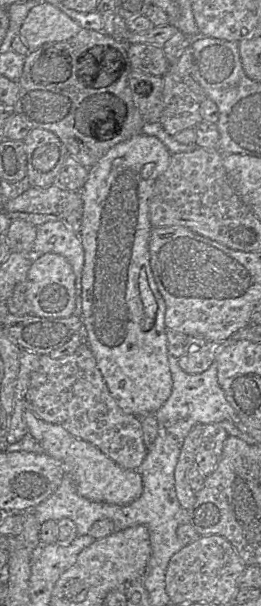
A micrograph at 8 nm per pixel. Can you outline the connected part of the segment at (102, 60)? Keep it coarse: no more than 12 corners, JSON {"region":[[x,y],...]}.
{"region":[[104,50],[97,60],[97,74],[84,76],[95,88],[111,85],[131,70],[128,57]]}

